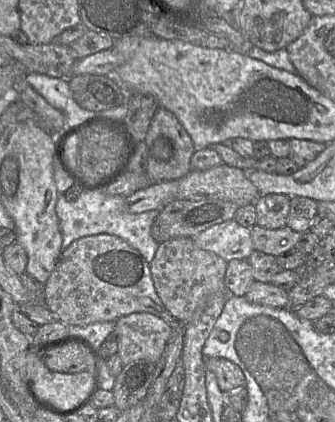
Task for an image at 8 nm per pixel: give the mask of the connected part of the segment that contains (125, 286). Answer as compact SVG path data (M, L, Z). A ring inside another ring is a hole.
M98 234L82 237L64 249L44 284L44 300L46 307L58 315L59 321L71 327L116 321L131 313L146 312L163 319L173 330L184 330L184 324L168 311L158 296L151 276L150 264L138 250L115 235Z

